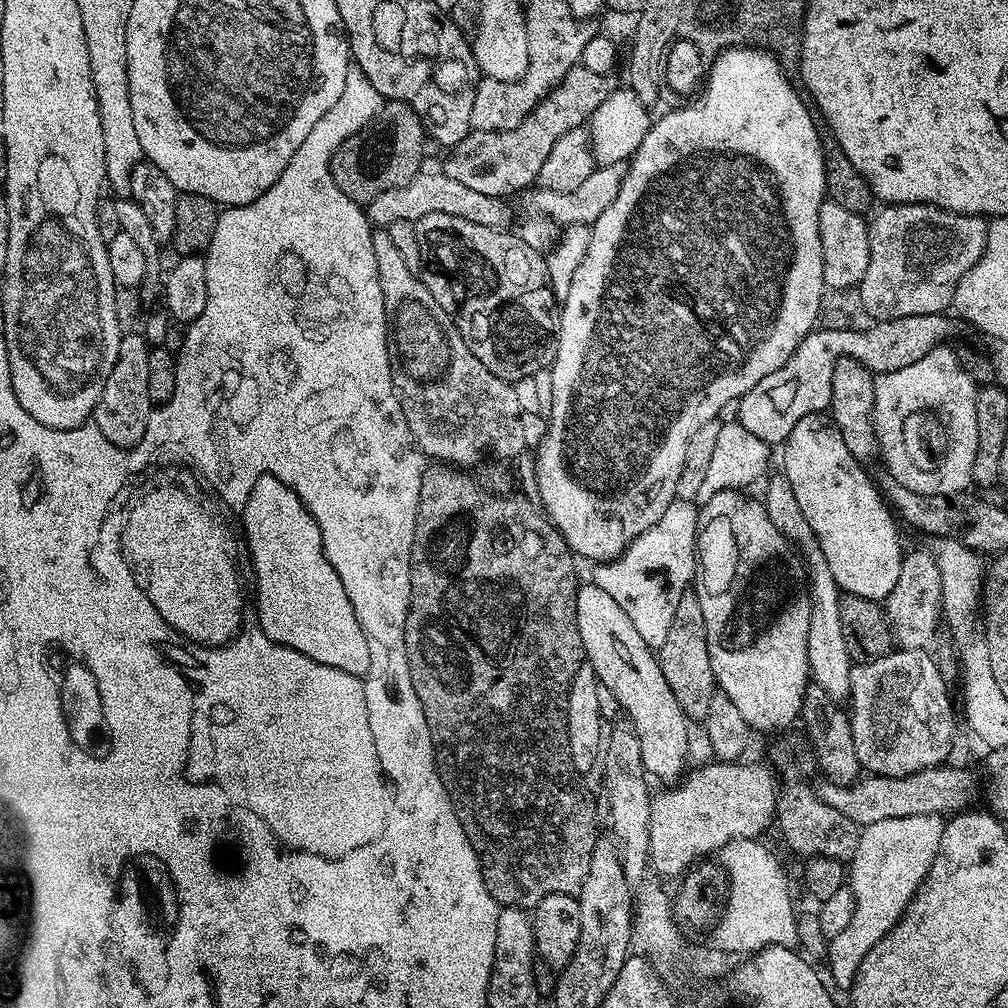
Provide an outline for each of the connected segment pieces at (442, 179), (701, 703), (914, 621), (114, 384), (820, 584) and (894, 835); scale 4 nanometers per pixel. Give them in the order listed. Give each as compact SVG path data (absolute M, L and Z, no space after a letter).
M421 170L415 178L406 182L406 186L397 186L395 190L386 190L386 194L378 194L378 198L368 202L366 211L368 219L376 226L387 226L403 220L415 222L426 218L426 214L454 214L458 218L466 218L482 226L504 228L506 222L500 204L501 197L478 194L478 190L462 186L462 182L450 178L443 170Z
M695 591L682 594L682 602L678 602L678 610L674 610L674 622L670 622L666 642L662 642L658 650L658 659L662 675L666 682L670 682L670 690L674 690L674 698L678 698L678 706L682 706L685 716L692 722L704 721L706 710L710 710L710 698L714 698L718 685L710 666L706 618L702 618L702 606Z
M928 548L905 551L898 570L898 582L894 582L894 590L890 590L882 604L884 613L888 615L888 625L892 628L895 647L927 649L928 643L936 636L942 606L942 579L933 553Z
M138 331L121 335L118 362L114 362L114 370L110 370L110 378L106 378L106 386L102 390L102 398L98 402L94 413L94 423L114 446L119 448L133 448L142 442L146 422L150 418L154 401L148 383L154 376L154 369L150 366L150 344Z
M782 474L767 477L768 485L764 488L762 503L766 514L770 514L770 522L778 526L781 534L794 545L802 557L806 569L806 587L810 598L810 634L808 635L808 670L811 683L819 684L822 690L834 702L847 701L850 690L850 674L854 663L846 650L846 638L842 638L842 618L840 617L840 587L834 582L834 574L830 565L818 546L818 538L806 522L806 514L798 506L798 498L794 498L794 489Z
M914 814L910 818L885 818L882 822L866 824L860 828L858 850L854 850L854 858L850 862L850 871L846 880L854 894L854 916L842 934L827 941L828 972L832 975L831 983L844 990L851 989L852 980L856 976L858 966L874 946L878 946L886 933L904 917L904 911L914 898L918 886L926 878L930 866L938 852L938 842L944 833L946 820L943 815Z

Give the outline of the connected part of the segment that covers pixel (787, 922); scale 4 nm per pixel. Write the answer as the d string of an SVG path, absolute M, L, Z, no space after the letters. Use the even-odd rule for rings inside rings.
M759 839L732 840L718 852L718 863L728 876L727 897L722 905L719 919L711 929L711 947L724 951L738 951L743 954L761 952L775 944L795 945L796 912L792 909L792 892L788 889L788 880L784 870L776 861L776 856Z

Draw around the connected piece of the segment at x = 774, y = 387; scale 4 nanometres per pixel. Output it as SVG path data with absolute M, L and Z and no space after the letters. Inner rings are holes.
M910 314L910 318L875 321L875 324L869 329L861 332L858 329L850 328L828 330L817 327L809 336L800 340L794 354L781 368L774 370L774 374L766 374L766 378L762 378L762 382L758 382L758 386L750 389L745 396L739 397L738 423L746 430L750 430L750 434L754 434L754 438L762 438L762 442L766 442L769 446L783 445L784 441L788 439L790 430L794 430L794 426L798 422L802 422L802 418L806 418L806 414L824 412L831 405L834 366L840 359L848 356L851 360L856 360L862 366L869 368L873 374L902 370L902 366L911 366L912 363L918 362L918 358L930 354L930 350L949 343L948 339L955 334L957 324L957 321L955 319L952 321L950 317L951 315L948 314Z

